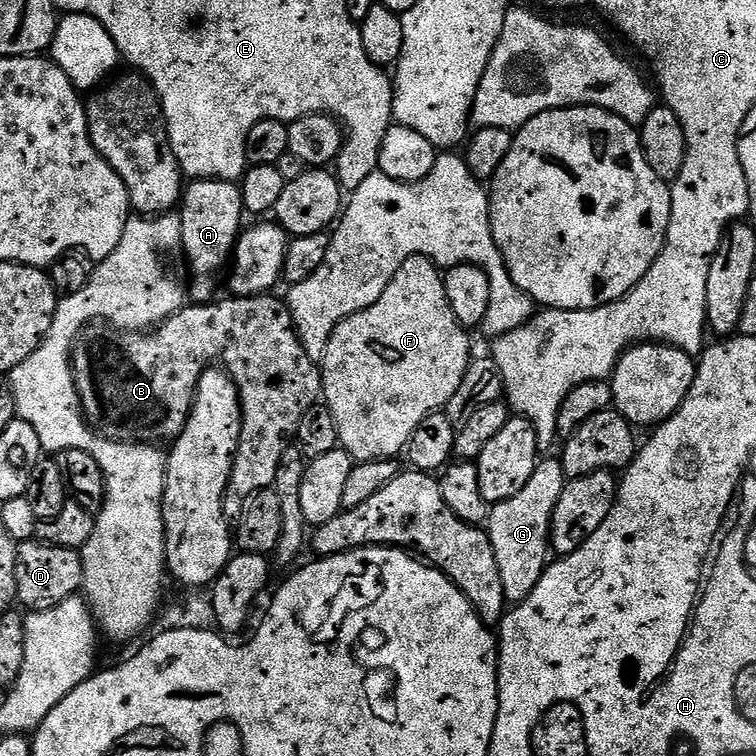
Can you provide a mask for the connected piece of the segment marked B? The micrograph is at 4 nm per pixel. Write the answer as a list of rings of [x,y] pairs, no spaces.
[[[276,294],[233,295],[232,300],[220,298],[211,304],[185,306],[155,330],[125,330],[107,322],[93,322],[80,333],[74,345],[74,371],[80,402],[89,417],[100,416],[100,432],[113,440],[125,442],[171,442],[182,434],[186,419],[184,372],[191,370],[192,360],[184,356],[184,340],[191,338],[192,324],[208,324],[204,328],[204,336],[214,347],[224,348],[222,364],[238,386],[242,406],[240,445],[224,495],[224,517],[229,522],[239,522],[249,500],[263,488],[275,485],[282,454],[286,454],[296,440],[302,414],[306,414],[306,410],[317,404],[322,396],[321,365],[306,354],[287,303],[272,295]]]

